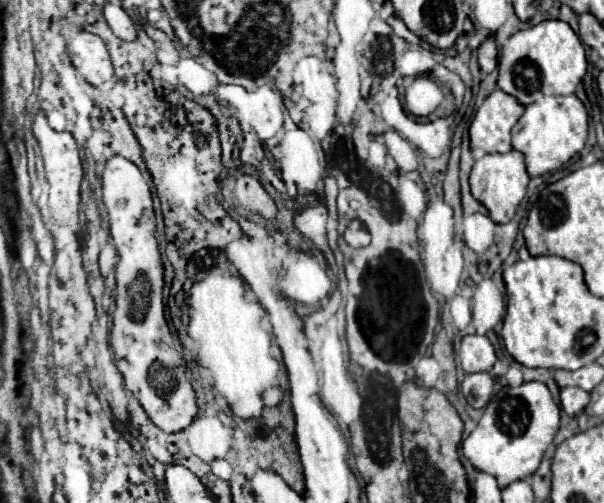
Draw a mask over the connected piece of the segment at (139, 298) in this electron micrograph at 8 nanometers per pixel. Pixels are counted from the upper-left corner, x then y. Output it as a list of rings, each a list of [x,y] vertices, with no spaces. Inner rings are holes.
[[[113,156],[101,176],[103,204],[109,214],[111,236],[119,252],[115,312],[111,328],[111,348],[125,386],[139,400],[147,416],[163,432],[181,432],[195,414],[195,390],[181,354],[173,348],[173,336],[165,320],[163,304],[163,264],[155,242],[155,216],[151,190],[139,168],[123,156]]]

